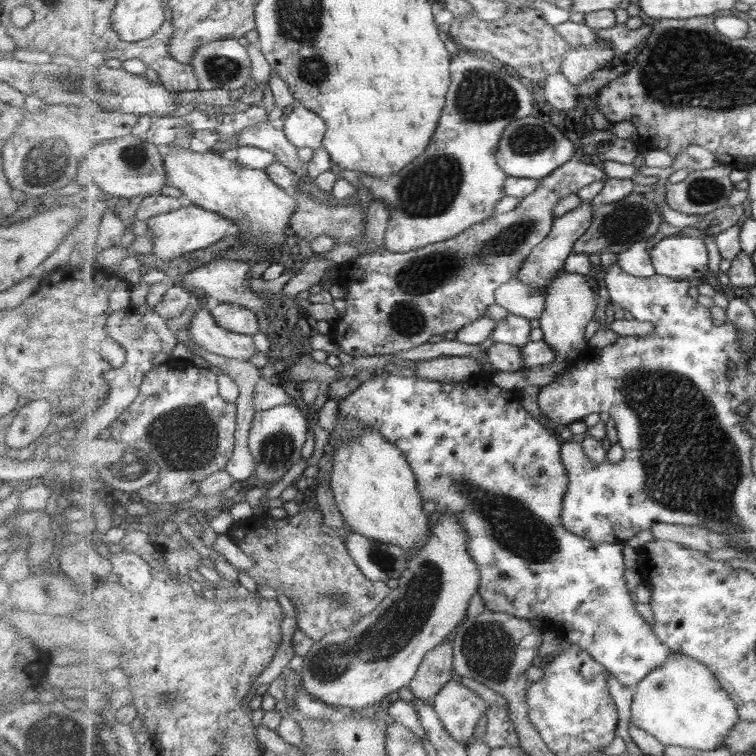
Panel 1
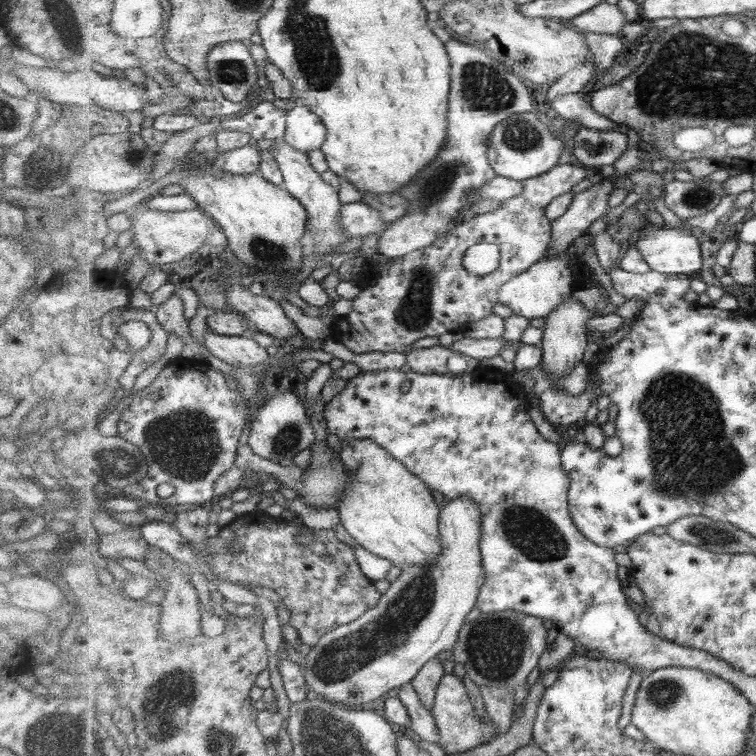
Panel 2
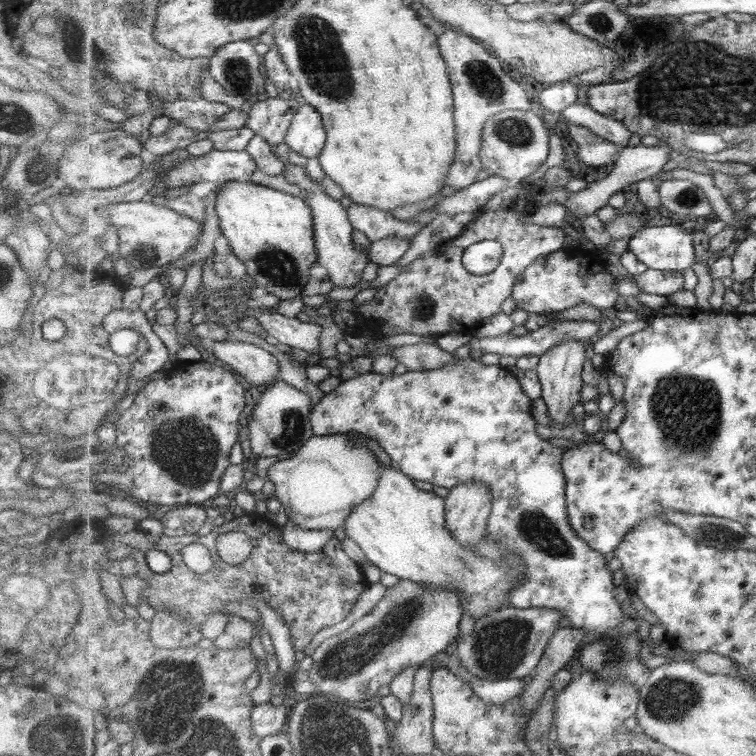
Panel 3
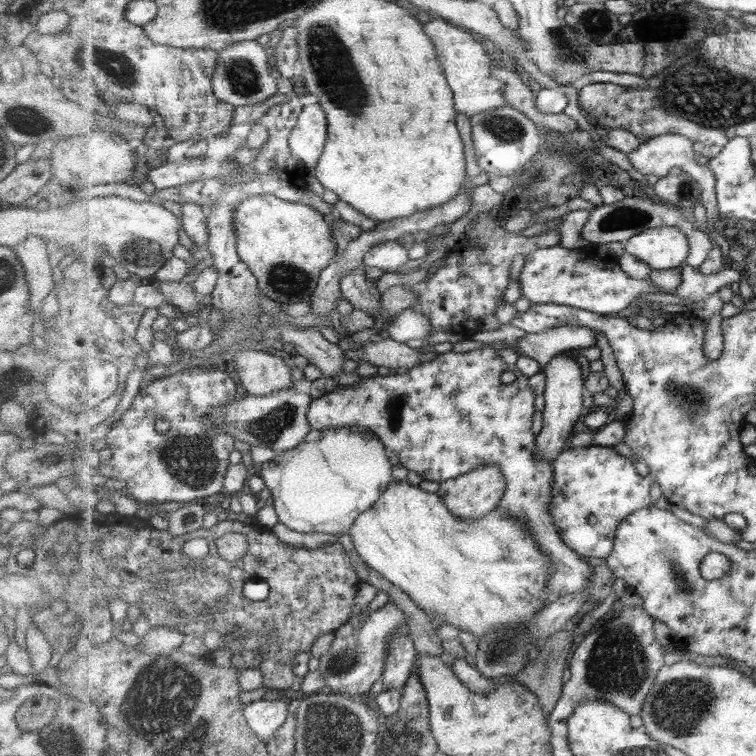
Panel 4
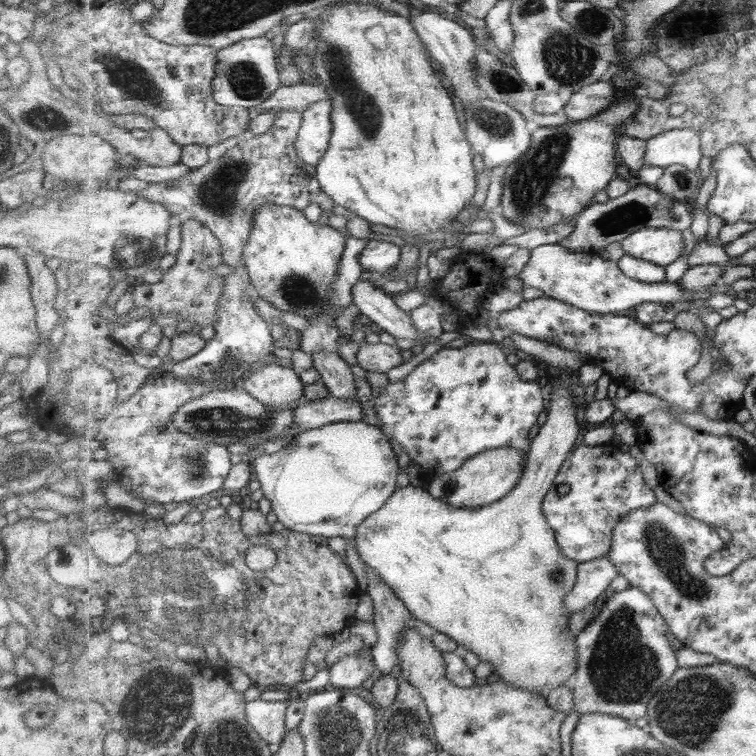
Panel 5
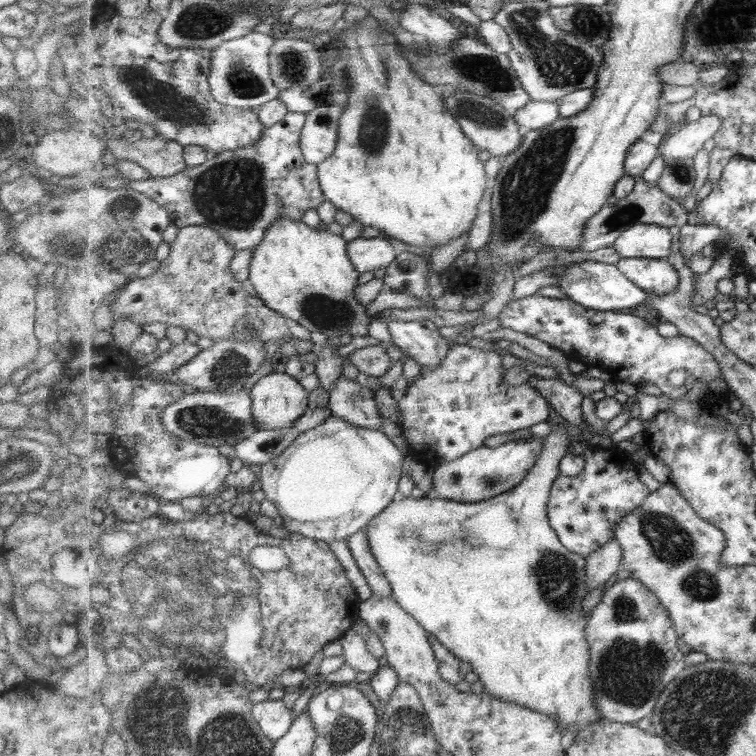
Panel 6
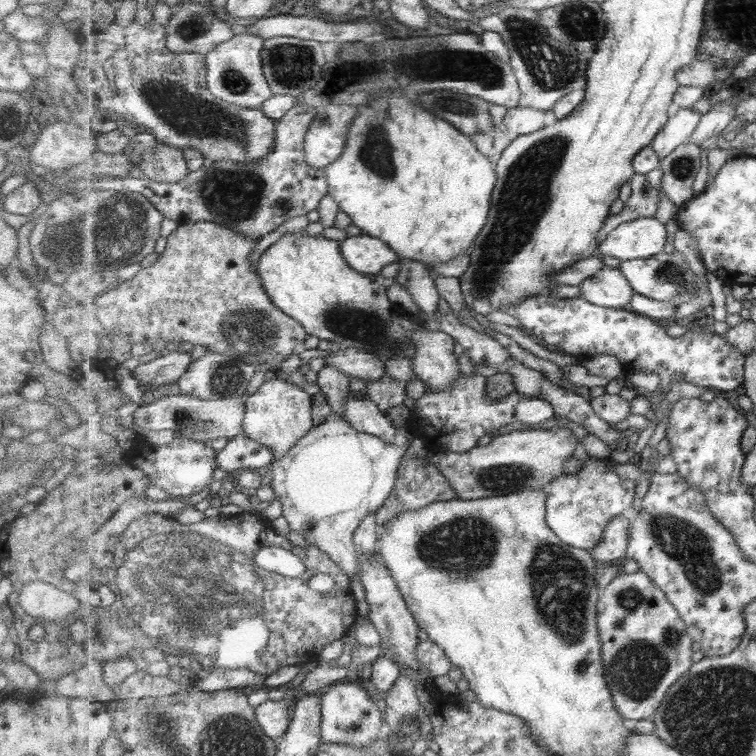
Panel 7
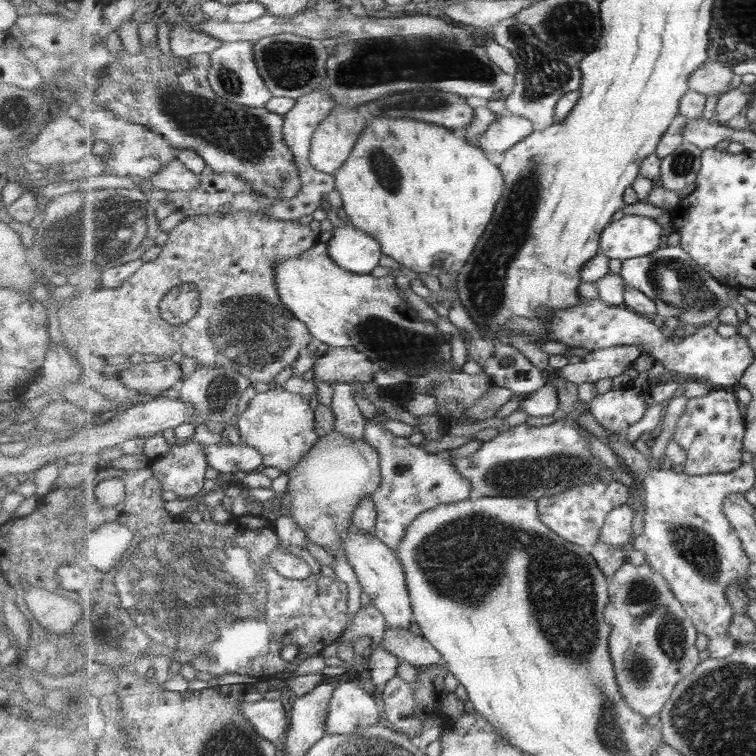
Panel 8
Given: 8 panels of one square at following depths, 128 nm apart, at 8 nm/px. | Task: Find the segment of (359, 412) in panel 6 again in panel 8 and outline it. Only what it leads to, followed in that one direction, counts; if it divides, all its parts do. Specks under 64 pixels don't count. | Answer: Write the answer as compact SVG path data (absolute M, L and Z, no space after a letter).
M372 418L366 420L365 439L380 454L380 467L383 470L383 481L371 498L380 514L374 533L393 550L398 549L412 522L423 513L474 497L472 482L461 474L449 458L429 453L421 445L411 444L409 437L391 434L382 423L375 423Z

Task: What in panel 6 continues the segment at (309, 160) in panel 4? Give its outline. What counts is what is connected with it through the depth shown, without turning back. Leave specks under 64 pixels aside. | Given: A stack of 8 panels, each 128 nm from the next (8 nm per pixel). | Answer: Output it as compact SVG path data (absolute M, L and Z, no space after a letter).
M337 103L316 106L308 112L300 146L309 163L318 166L333 155L339 137L340 118L345 109L346 104Z

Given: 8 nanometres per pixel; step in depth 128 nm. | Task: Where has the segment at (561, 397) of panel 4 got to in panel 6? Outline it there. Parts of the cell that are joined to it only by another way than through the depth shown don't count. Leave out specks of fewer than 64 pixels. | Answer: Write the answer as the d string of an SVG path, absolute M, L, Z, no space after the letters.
M554 418L550 423L550 432L543 438L544 448L542 448L538 463L532 472L526 476L526 479L513 490L476 503L457 502L449 499L433 498L431 495L420 496L418 493L413 493L410 497L398 497L388 509L376 516L365 529L367 529L374 555L391 583L394 599L409 614L412 614L413 618L416 618L427 632L434 635L440 644L443 644L461 661L473 665L472 672L481 677L480 683L484 686L484 692L497 697L503 702L515 703L529 708L531 711L537 711L539 714L559 719L560 728L570 727L569 729L577 737L589 724L603 719L601 718L601 712L597 710L595 702L595 687L591 678L591 670L589 670L591 653L589 652L588 635L585 634L585 627L587 627L587 623L591 618L591 613L584 610L584 600L588 595L588 582L586 581L588 562L582 554L569 550L560 541L559 535L551 526L548 517L548 502L550 501L552 486L556 478L560 476L559 463L567 454L569 436L573 436L571 435L573 427L558 418Z

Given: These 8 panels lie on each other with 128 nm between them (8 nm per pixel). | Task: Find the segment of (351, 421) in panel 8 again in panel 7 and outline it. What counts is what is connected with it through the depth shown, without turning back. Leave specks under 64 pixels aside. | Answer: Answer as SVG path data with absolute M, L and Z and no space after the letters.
M325 365L318 372L317 384L322 388L328 403L337 414L343 415L346 412L345 405L350 396L349 380L349 376L334 366Z

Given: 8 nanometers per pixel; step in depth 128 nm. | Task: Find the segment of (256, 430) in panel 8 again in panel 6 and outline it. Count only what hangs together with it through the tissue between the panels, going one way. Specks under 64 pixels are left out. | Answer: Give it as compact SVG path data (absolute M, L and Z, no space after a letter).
M280 365L278 369L261 377L251 388L252 410L261 431L281 431L291 429L310 409L310 392L298 381L297 377L285 372Z

